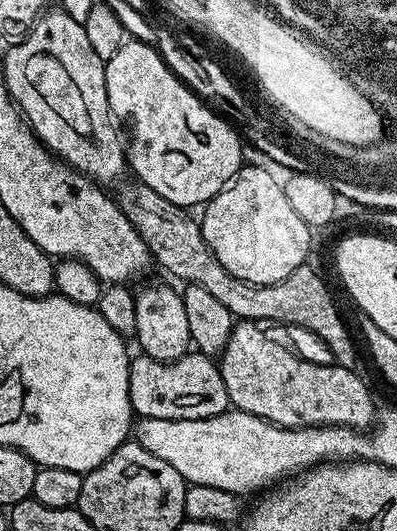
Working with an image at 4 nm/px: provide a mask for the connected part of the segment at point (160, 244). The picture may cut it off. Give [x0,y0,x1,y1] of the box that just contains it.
[121,186,354,368]

